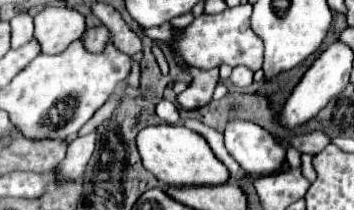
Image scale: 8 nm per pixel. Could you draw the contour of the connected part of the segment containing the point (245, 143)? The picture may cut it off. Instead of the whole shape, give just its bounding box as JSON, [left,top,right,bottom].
[224,120,286,174]

